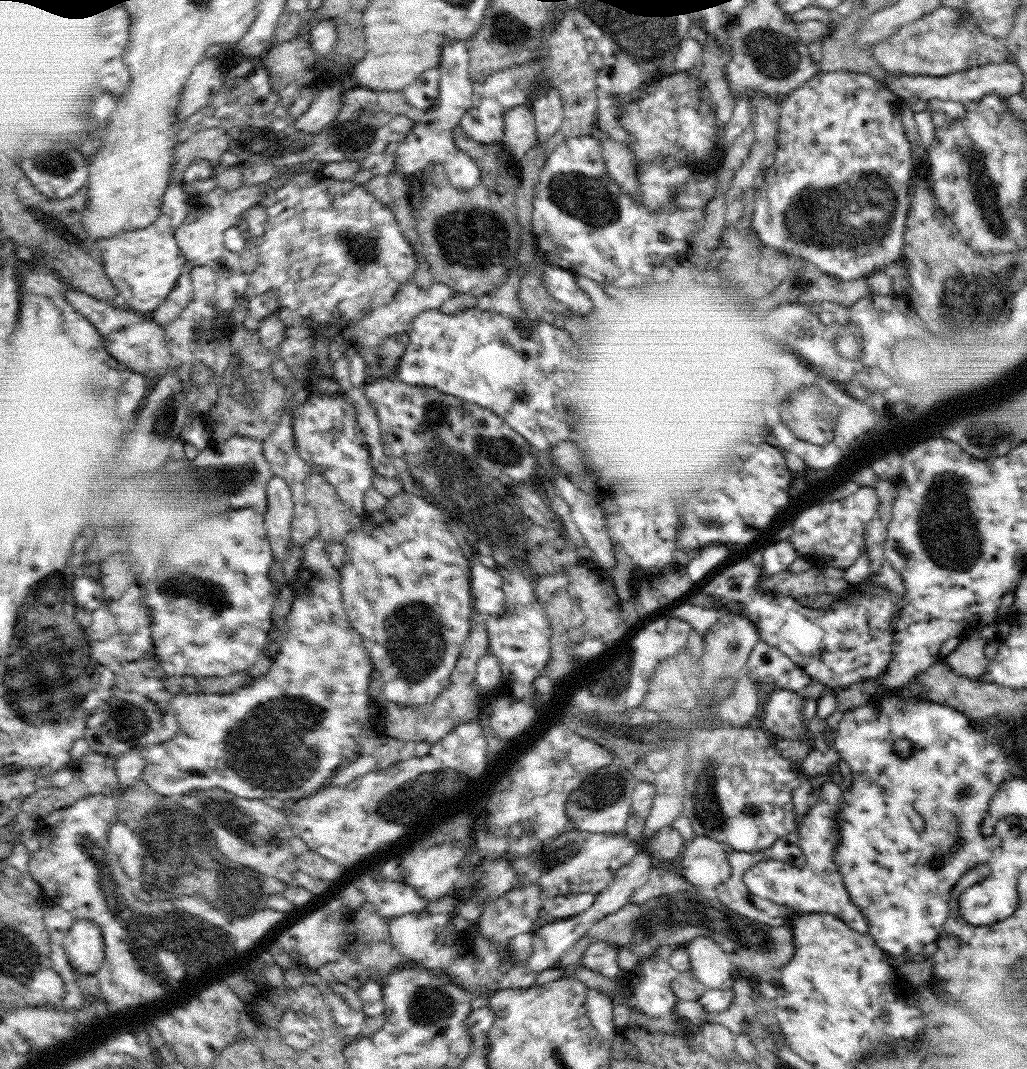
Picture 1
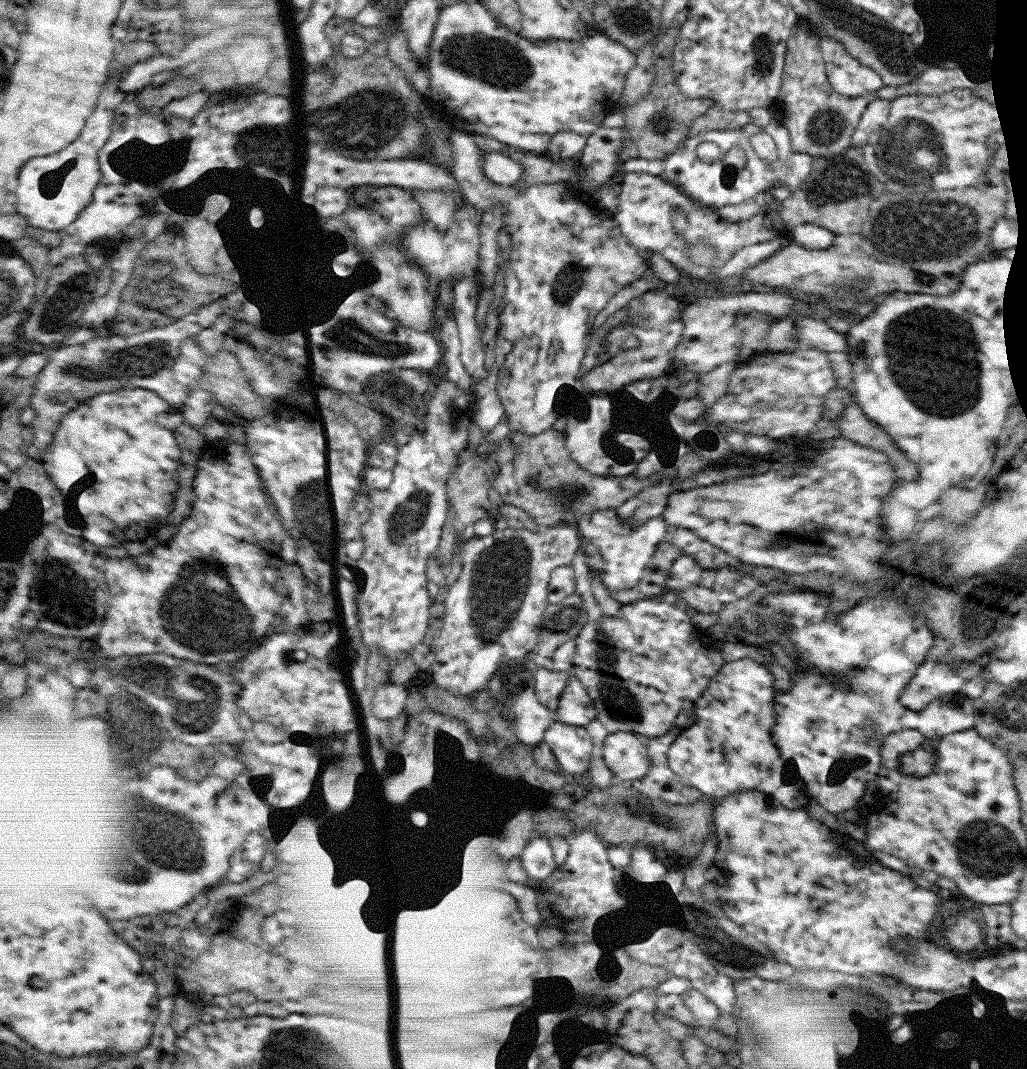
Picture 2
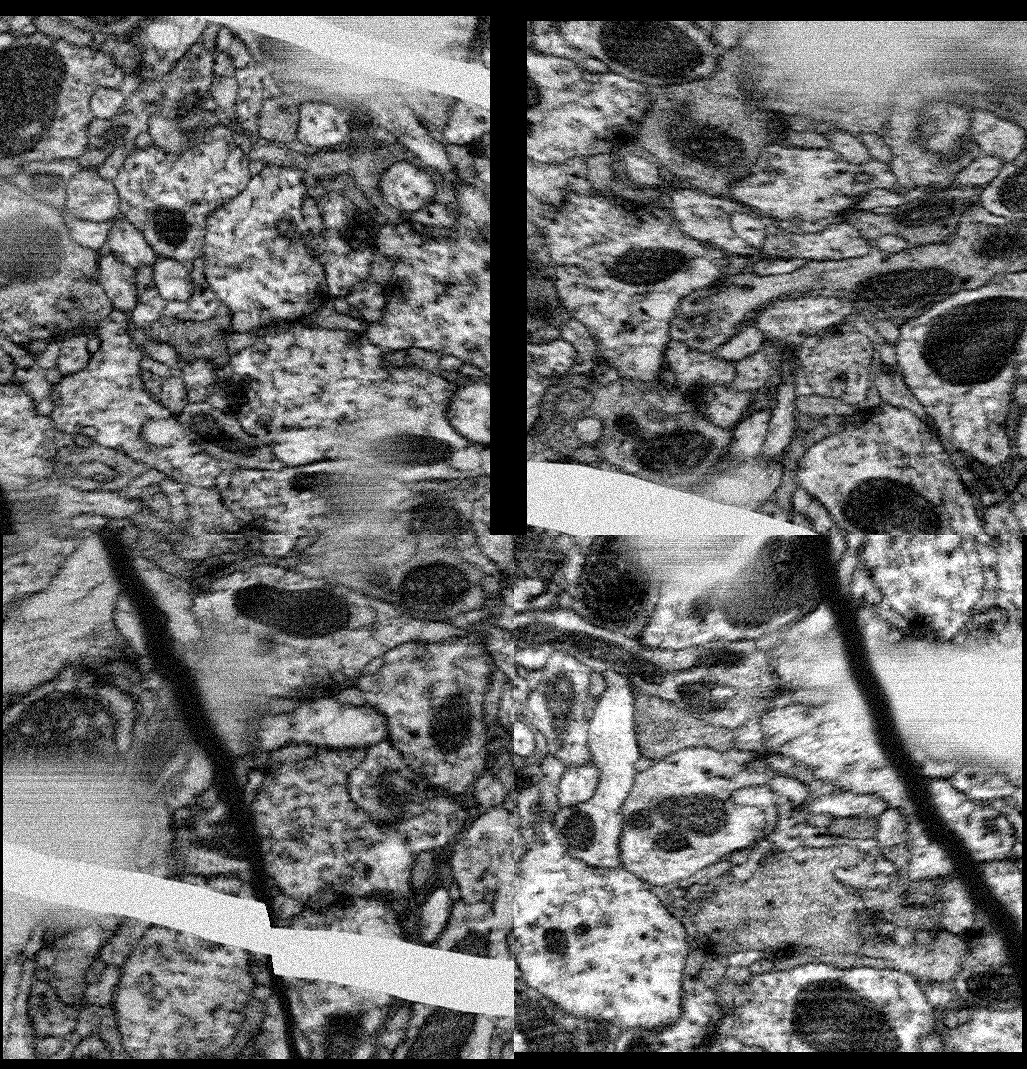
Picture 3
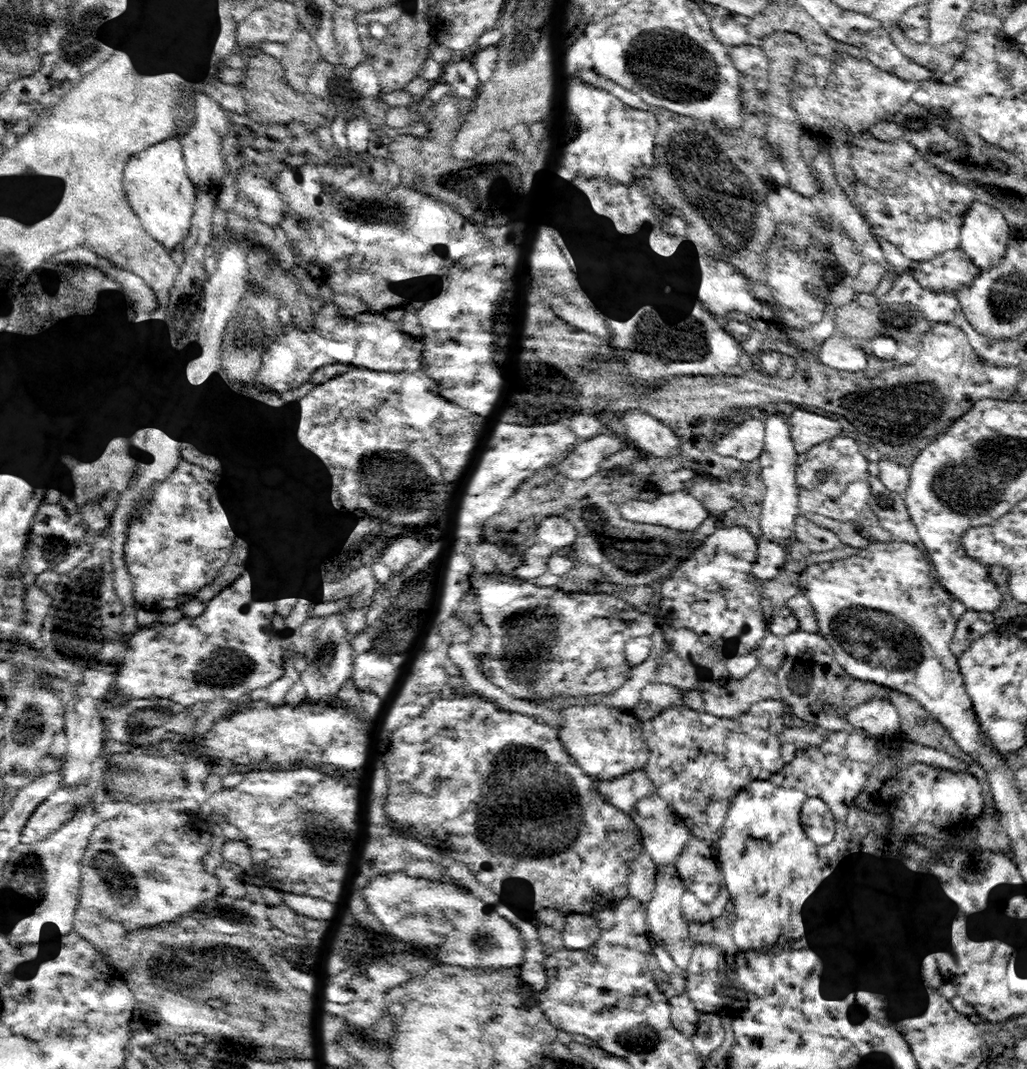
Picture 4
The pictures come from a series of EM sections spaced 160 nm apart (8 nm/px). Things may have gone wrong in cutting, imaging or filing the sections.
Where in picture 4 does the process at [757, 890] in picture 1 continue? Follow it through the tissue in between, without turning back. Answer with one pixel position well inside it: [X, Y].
[778, 887]

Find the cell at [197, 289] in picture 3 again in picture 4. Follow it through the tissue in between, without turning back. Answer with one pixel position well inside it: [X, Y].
[692, 909]

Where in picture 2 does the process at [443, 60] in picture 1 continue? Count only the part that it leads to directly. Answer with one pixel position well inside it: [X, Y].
[313, 48]

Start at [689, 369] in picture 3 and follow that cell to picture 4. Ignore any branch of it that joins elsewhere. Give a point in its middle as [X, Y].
[651, 436]

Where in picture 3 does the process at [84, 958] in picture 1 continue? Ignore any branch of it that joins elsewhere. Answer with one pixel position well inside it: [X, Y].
[578, 785]

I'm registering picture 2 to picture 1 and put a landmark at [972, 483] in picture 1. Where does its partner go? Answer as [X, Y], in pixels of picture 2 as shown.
[939, 327]

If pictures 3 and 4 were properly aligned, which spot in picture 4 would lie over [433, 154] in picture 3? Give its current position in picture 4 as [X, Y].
[992, 760]

